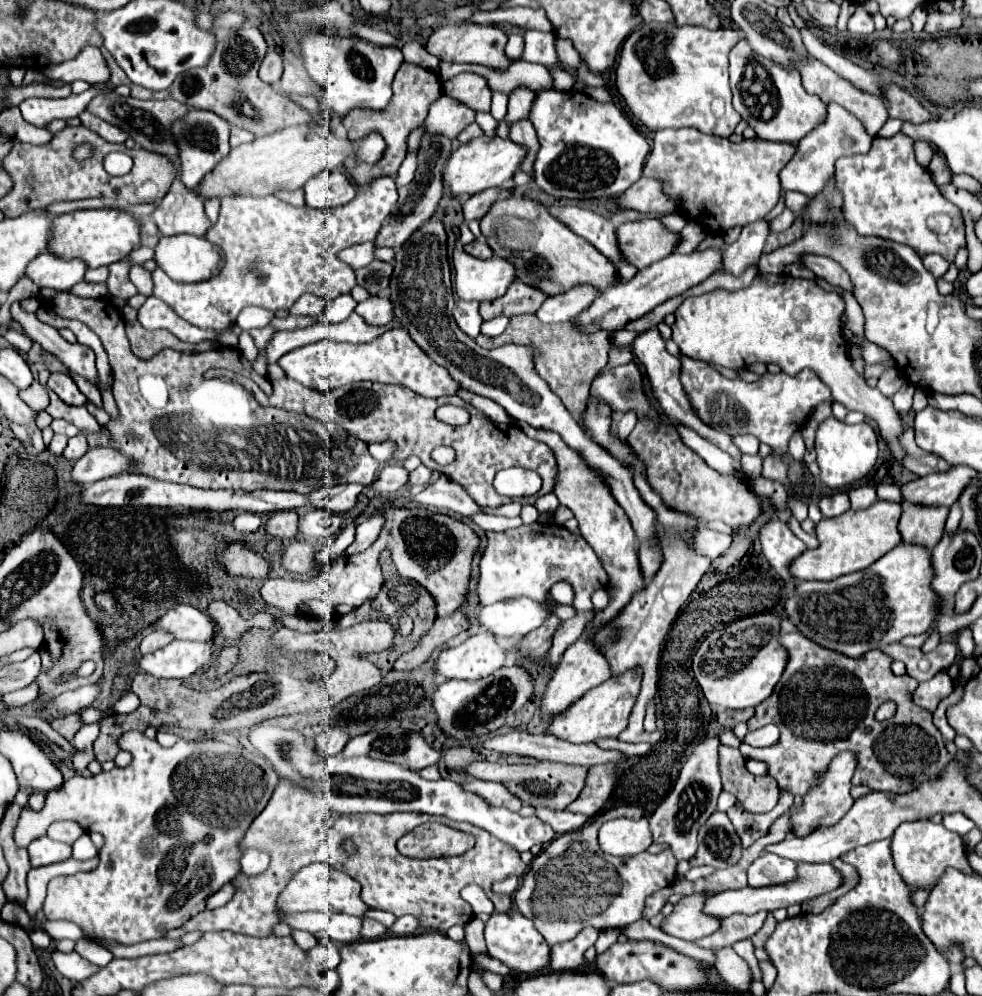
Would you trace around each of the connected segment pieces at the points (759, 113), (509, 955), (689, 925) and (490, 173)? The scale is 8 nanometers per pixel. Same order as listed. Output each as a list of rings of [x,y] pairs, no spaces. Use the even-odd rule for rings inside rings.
[[[740,39],[730,51],[730,85],[734,109],[748,121],[760,139],[796,145],[818,123],[824,123],[826,105],[816,95],[806,93],[800,73],[754,55],[752,47],[744,39]]]
[[[518,911],[492,913],[492,917],[486,921],[484,937],[486,937],[486,945],[488,945],[490,957],[502,961],[504,965],[508,965],[516,973],[532,975],[532,973],[538,973],[538,971],[548,967],[548,957],[550,957],[548,943],[536,931],[534,923],[530,919],[526,919],[524,915],[520,915]]]
[[[700,893],[700,895],[682,897],[674,905],[674,911],[662,921],[660,929],[666,935],[686,939],[686,941],[698,941],[702,937],[712,935],[720,927],[720,919],[702,913],[706,897],[710,895]]]
[[[478,137],[472,139],[466,145],[460,145],[456,151],[450,153],[444,169],[442,169],[442,181],[448,187],[452,197],[458,195],[476,195],[488,187],[498,187],[510,183],[514,171],[518,169],[520,161],[524,159],[526,149],[512,143],[510,139],[500,139],[500,137]]]

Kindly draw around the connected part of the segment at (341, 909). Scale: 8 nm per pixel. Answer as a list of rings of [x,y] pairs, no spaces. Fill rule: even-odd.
[[[312,863],[304,869],[300,869],[294,879],[288,883],[286,893],[280,895],[278,907],[284,913],[302,913],[302,911],[324,911],[324,913],[348,913],[362,917],[364,911],[368,911],[368,905],[360,899],[360,883],[348,877],[342,871],[332,869],[324,863]]]

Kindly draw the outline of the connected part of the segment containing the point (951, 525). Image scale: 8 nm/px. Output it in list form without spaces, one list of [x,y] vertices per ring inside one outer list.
[[[956,502],[952,507],[950,507],[944,531],[953,534],[958,528],[961,518],[962,511],[960,509],[960,504]]]

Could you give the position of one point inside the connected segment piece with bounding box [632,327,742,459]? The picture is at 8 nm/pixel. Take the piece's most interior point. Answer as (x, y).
(663, 370)

